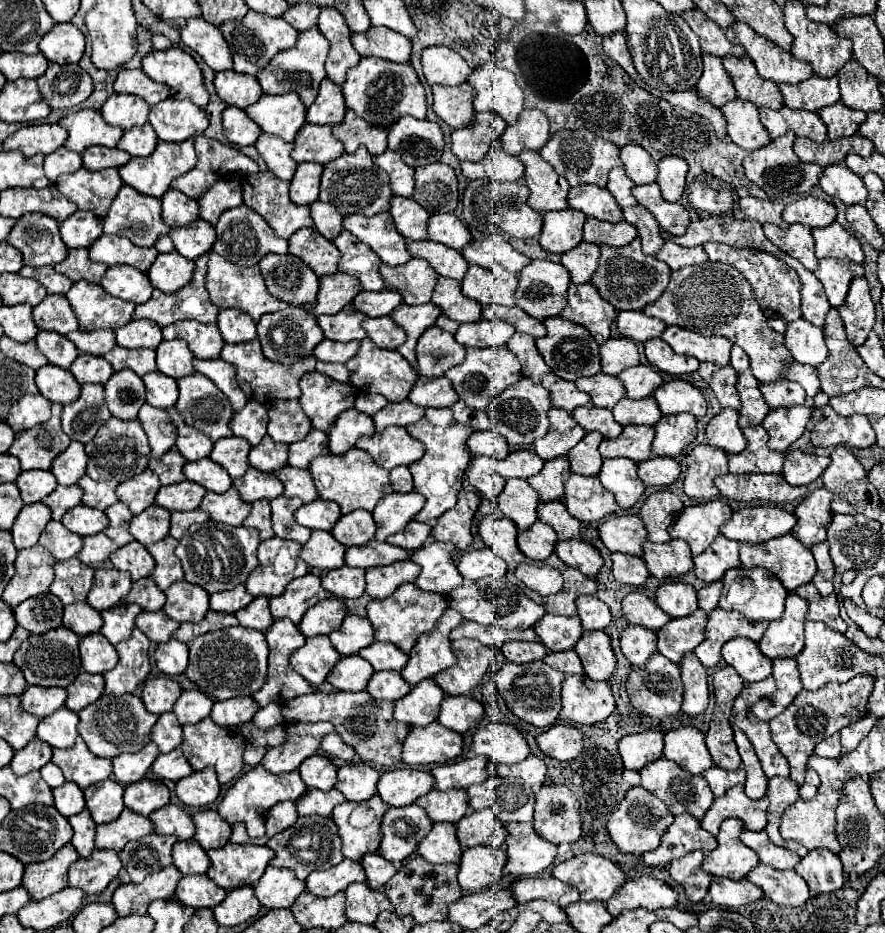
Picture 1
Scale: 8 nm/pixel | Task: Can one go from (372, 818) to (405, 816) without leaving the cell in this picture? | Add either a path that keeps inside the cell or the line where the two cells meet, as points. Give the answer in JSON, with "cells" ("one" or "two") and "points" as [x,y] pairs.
{"cells":"two","points":[[378,852],[383,837],[381,828],[383,816],[386,814],[386,811],[389,809],[389,807]]}

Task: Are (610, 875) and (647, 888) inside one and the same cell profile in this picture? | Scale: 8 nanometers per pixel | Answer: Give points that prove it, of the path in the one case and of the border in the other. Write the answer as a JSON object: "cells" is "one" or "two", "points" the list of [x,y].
{"cells":"two","points":[[605,902],[611,899],[617,890],[620,890],[620,887],[624,885],[627,878]]}

